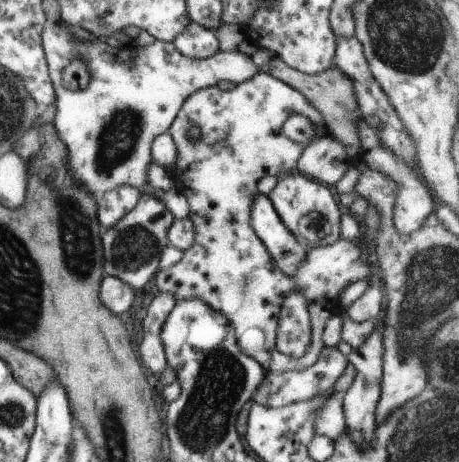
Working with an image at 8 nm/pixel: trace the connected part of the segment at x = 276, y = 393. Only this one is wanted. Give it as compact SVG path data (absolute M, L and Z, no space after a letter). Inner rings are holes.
M324 346L318 362L315 362L306 370L281 373L270 371L257 388L253 396L253 402L260 404L260 406L282 407L294 402L310 400L314 396L320 396L320 394L324 394L324 392L328 392L330 388L333 388L338 378L342 376L348 362L347 357L337 347Z

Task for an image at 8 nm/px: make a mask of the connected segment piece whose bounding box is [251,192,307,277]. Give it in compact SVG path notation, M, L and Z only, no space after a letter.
M256 192L252 202L251 223L256 234L268 248L273 264L287 277L297 274L298 266L306 260L304 247L284 226L272 201L266 194Z

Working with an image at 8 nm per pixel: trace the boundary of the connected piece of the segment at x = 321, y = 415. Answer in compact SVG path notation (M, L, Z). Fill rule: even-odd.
M335 393L317 410L314 418L314 430L316 430L316 435L327 436L335 443L338 436L344 434L346 429L342 397Z

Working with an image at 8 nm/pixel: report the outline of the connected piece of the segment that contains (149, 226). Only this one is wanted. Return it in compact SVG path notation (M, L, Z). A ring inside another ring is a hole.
M141 191L136 206L118 224L102 231L101 242L104 252L102 276L116 276L134 290L142 288L160 269L161 254L164 248L170 245L168 228L172 226L174 220L172 212L166 208L162 200L158 200L154 194Z

